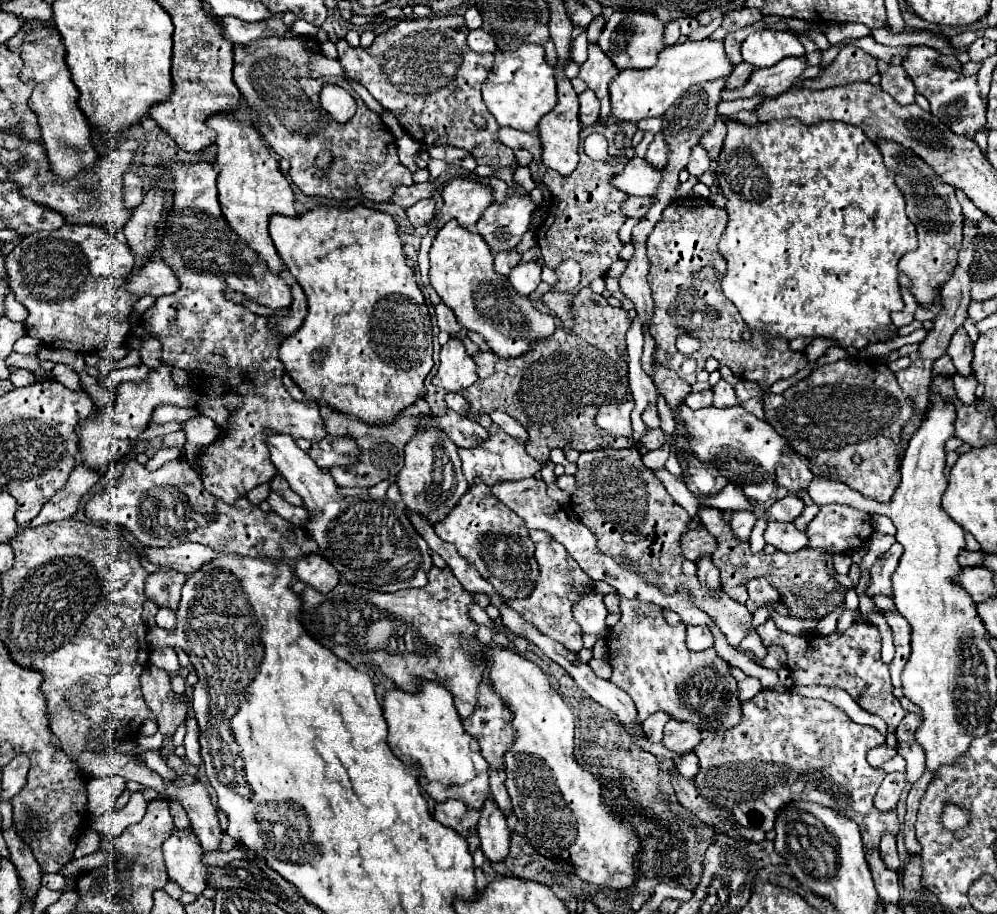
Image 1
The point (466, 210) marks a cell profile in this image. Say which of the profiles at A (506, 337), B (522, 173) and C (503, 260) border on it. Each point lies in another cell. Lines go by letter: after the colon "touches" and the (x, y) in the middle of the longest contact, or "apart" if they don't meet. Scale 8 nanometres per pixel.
A: touches (457, 224)
B: apart
C: apart

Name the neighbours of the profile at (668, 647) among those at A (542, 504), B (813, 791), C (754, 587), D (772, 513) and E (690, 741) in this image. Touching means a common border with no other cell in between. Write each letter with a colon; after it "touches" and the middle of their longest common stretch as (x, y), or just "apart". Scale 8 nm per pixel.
A: touches (642, 600)
B: touches (729, 727)
C: apart
D: apart
E: touches (689, 722)

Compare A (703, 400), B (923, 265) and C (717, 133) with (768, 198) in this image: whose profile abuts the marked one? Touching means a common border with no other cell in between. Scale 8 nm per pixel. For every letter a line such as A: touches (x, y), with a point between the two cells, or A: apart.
A: apart
B: touches (904, 206)
C: touches (723, 139)

